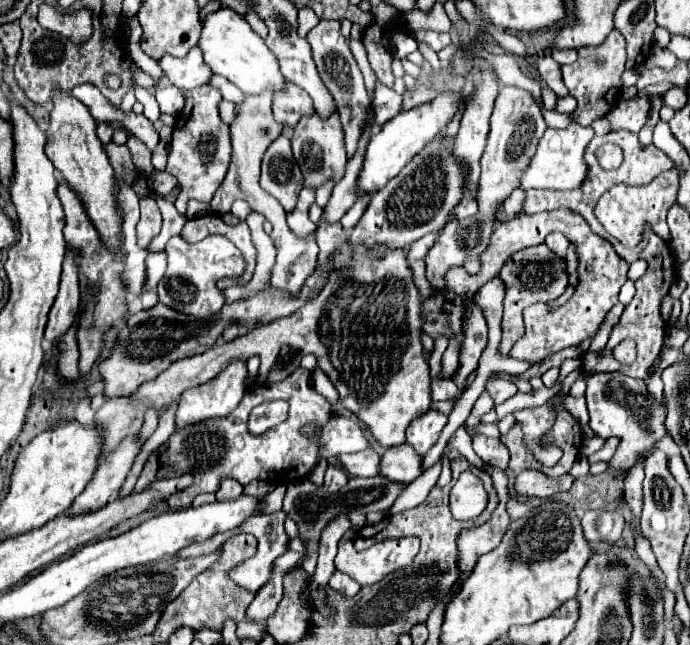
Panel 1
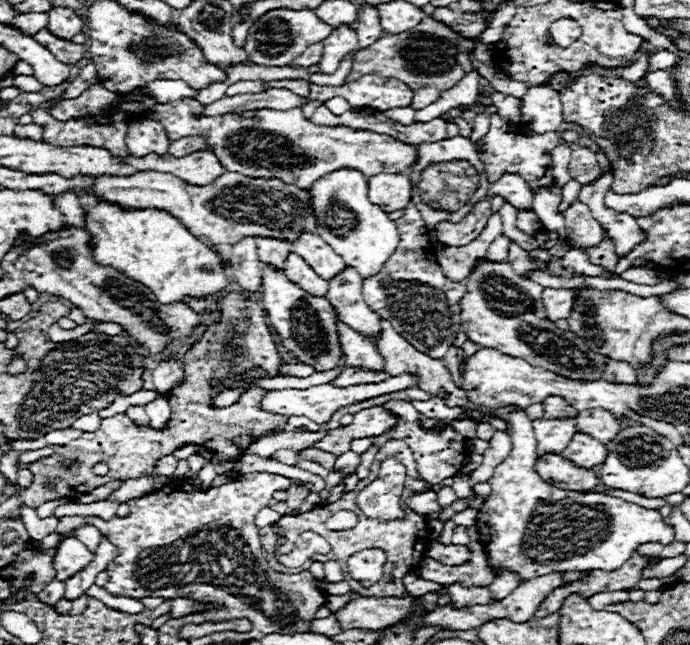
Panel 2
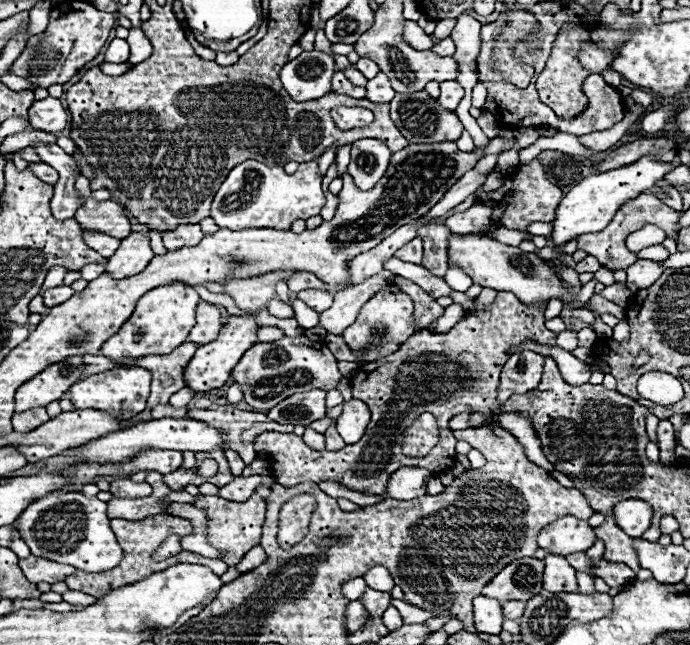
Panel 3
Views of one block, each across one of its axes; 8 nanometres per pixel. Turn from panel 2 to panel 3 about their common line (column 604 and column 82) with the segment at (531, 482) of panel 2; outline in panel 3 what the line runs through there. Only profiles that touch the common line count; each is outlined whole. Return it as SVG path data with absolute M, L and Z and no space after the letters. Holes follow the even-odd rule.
M56 494L48 496L42 500L32 502L18 518L18 530L22 532L24 542L30 546L32 554L44 556L56 562L64 562L74 566L76 570L86 570L86 572L106 572L114 566L118 566L122 558L122 548L118 546L112 530L110 530L110 518L106 516L106 502L98 498L86 498L84 494Z

